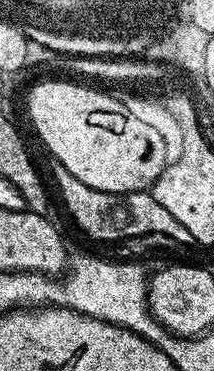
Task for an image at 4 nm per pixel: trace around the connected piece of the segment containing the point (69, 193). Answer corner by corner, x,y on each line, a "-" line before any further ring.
51,164
50,173
58,184
58,193
62,196
62,205
66,213
78,224
82,233
87,233
94,241
121,241
127,243
134,237
164,235
175,240
179,247
191,244
185,227
180,227
176,219
166,208
156,203
153,192
141,193
109,193
96,191
96,187
88,187
88,183
80,183
76,175
72,175
63,165

